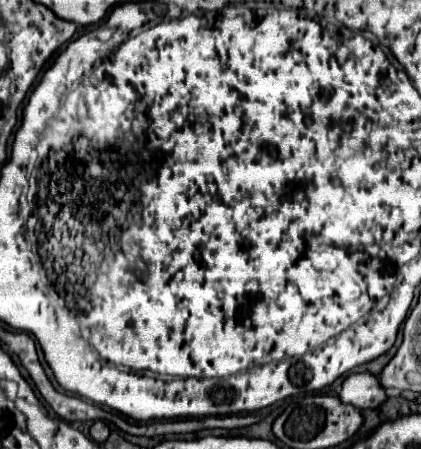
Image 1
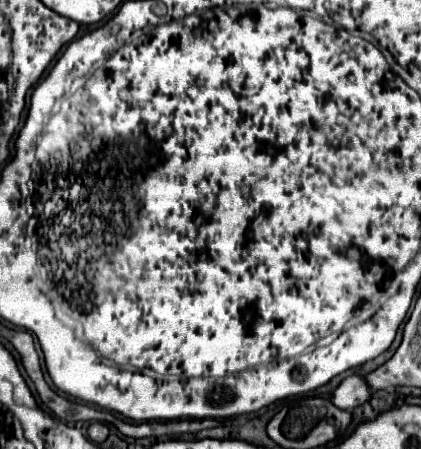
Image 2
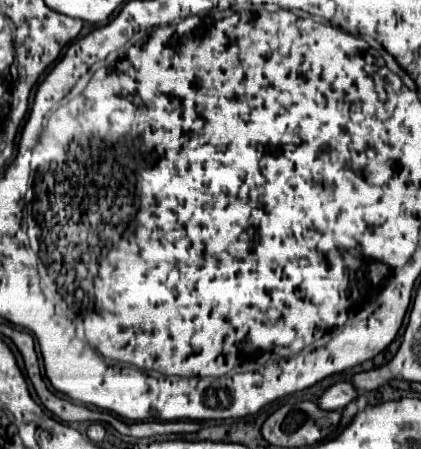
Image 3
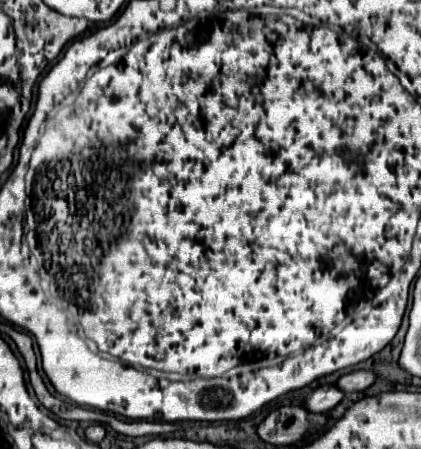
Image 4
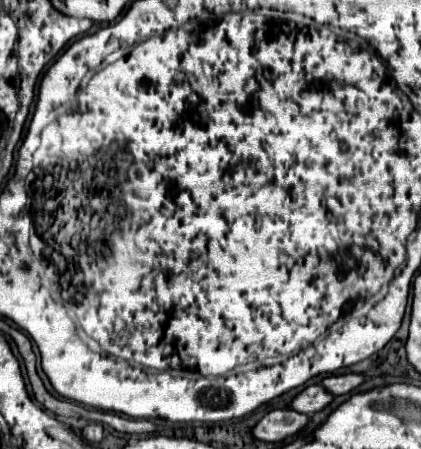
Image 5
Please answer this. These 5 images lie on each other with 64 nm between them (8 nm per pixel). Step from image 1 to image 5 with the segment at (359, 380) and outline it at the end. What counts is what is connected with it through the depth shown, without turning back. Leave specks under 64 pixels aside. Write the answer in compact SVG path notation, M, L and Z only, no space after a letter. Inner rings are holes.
M314 384L314 386L308 386L302 394L298 394L292 400L290 408L302 414L314 414L314 412L324 410L332 402L332 398L334 396L322 384Z

